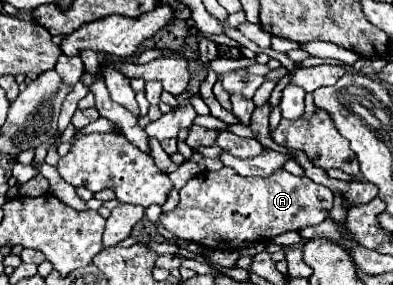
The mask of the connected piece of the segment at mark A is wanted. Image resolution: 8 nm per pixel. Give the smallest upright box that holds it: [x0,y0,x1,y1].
[160,168,332,248]

